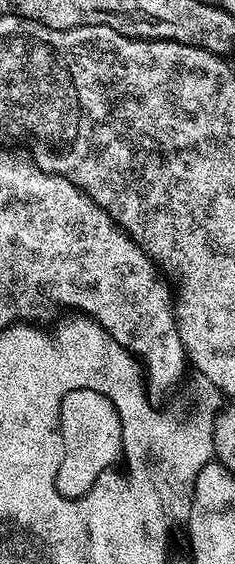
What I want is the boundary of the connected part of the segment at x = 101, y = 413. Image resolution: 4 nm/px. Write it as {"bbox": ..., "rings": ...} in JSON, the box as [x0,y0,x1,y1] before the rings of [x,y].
{"bbox":[56,390,122,499],"rings":[[[72,390],[61,401],[58,414],[61,429],[62,455],[57,469],[56,489],[70,499],[86,495],[90,484],[104,470],[113,468],[122,454],[119,415],[106,397],[95,390]]]}

